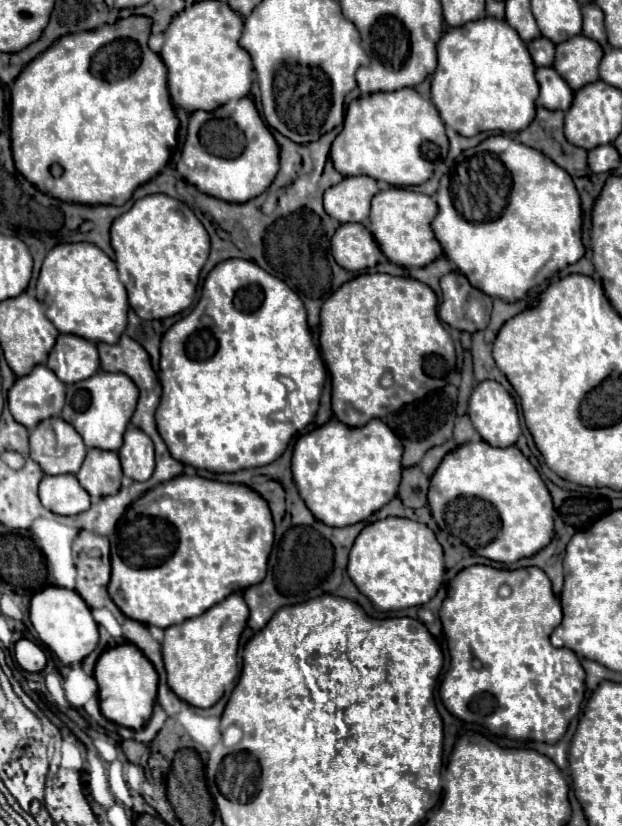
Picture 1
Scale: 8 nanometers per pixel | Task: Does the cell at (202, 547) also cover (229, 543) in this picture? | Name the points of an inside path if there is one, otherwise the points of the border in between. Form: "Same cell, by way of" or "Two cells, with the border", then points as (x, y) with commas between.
Same cell, by way of (228, 540)

